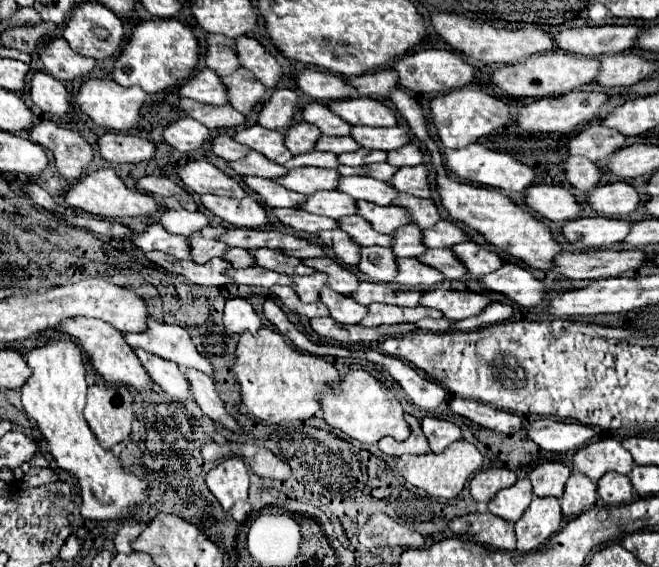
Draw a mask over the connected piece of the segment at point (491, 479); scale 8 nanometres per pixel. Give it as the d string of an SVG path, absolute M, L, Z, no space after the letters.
M488 469L480 471L472 481L470 481L470 493L478 503L488 503L500 489L512 487L516 483L516 473L510 469Z

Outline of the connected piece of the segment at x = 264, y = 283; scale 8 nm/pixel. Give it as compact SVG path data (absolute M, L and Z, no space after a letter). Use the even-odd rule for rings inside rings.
M248 267L248 269L232 269L228 275L236 285L256 285L256 287L272 287L272 285L294 285L288 275L276 273L276 271L264 271L260 267Z

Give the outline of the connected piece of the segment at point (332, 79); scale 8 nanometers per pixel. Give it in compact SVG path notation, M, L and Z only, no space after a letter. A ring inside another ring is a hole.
M304 69L296 77L296 87L312 97L314 101L336 101L336 99L348 99L356 97L358 91L342 81L342 77L326 73L326 71L314 71L314 69Z

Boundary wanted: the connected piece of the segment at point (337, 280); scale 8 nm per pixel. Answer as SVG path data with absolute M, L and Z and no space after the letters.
M318 257L318 259L304 259L302 263L308 267L314 267L316 271L326 273L328 275L326 285L342 295L348 295L358 287L358 277L354 273L350 273L348 269L344 269L342 265L338 265L338 261L334 261L334 259Z

